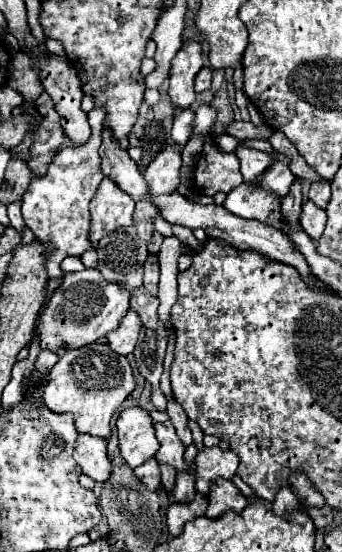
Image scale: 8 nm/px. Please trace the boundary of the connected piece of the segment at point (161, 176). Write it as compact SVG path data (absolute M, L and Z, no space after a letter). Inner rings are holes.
M166 146L146 168L144 178L150 186L152 196L172 194L180 184L180 146Z

